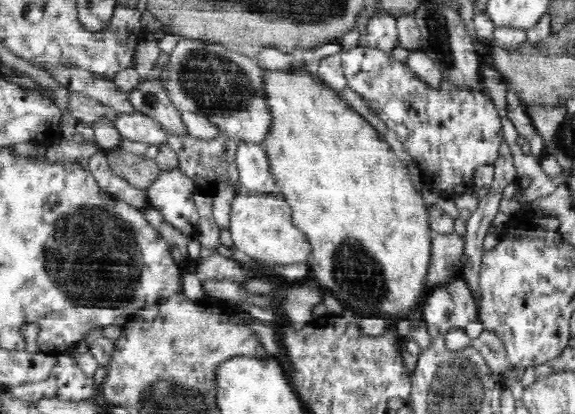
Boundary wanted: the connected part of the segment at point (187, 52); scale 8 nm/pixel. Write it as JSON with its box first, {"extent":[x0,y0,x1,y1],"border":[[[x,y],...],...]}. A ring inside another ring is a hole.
{"extent":[167,38,273,142],"border":[[[180,38],[169,54],[171,70],[167,81],[167,91],[173,104],[181,111],[202,114],[215,123],[222,133],[244,141],[265,142],[273,126],[271,103],[268,103],[265,71],[256,60],[234,51],[230,47],[208,41]]]}

